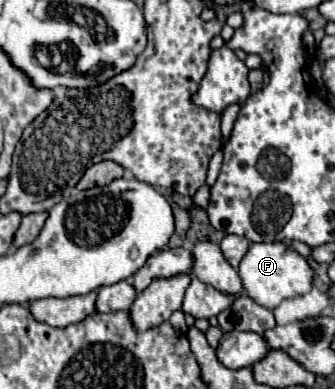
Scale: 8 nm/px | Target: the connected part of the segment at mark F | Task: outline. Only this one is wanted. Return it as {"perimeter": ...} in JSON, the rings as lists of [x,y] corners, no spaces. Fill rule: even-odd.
{"perimeter":[[[282,242],[272,244],[252,244],[246,252],[244,260],[238,266],[238,274],[242,278],[246,294],[264,308],[276,308],[282,300],[302,296],[312,288],[312,268],[308,266],[306,258],[292,252]]]}

